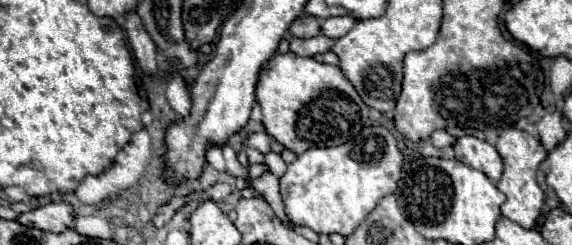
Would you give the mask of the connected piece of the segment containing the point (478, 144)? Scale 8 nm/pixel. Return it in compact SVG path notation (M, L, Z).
M460 137L454 145L456 159L464 165L482 171L492 181L498 181L502 175L502 157L498 155L496 147L488 141L476 137Z

